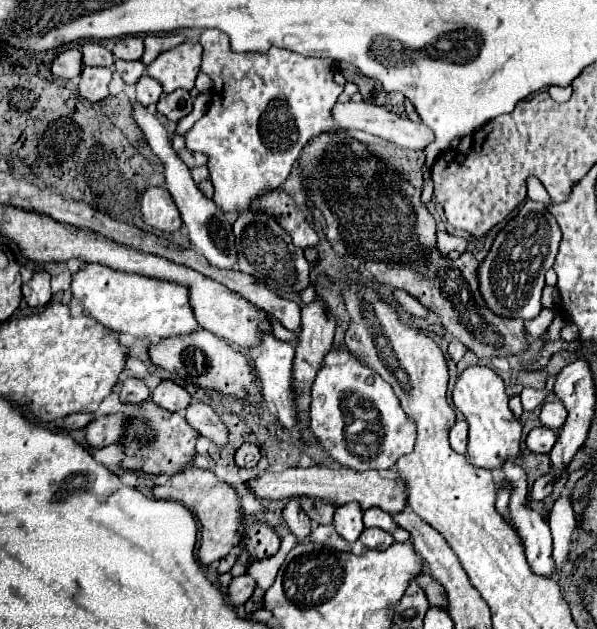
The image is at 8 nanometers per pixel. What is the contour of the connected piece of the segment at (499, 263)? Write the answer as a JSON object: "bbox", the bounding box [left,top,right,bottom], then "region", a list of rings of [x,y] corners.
{"bbox":[477,200,559,318],"region":[[[525,200],[507,226],[497,232],[489,254],[477,268],[479,292],[487,308],[503,318],[537,318],[537,314],[543,310],[541,290],[545,286],[545,272],[553,266],[559,242],[559,224],[549,214],[547,206]]]}

